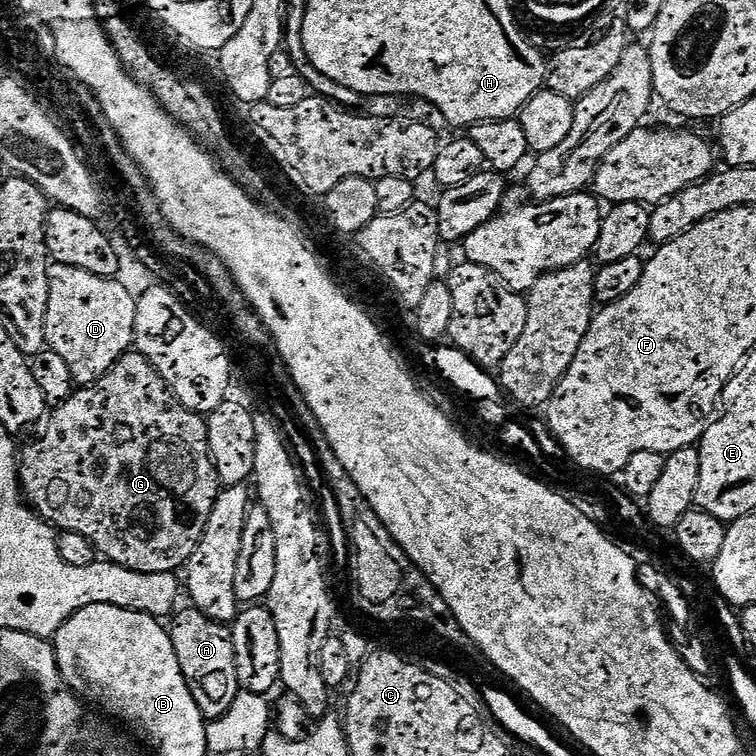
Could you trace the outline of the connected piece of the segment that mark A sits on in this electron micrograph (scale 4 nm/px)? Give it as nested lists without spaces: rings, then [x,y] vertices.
[[[181,607],[171,617],[170,635],[174,654],[178,654],[178,666],[182,666],[182,674],[194,694],[194,702],[198,702],[198,710],[202,710],[205,721],[211,722],[226,714],[242,691],[238,682],[238,666],[234,662],[232,630],[229,625],[211,620],[199,608],[187,607]]]

